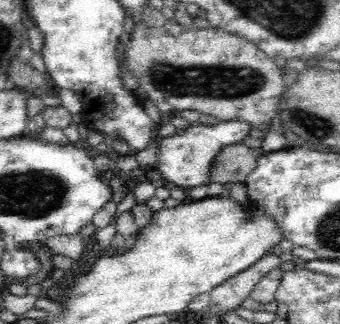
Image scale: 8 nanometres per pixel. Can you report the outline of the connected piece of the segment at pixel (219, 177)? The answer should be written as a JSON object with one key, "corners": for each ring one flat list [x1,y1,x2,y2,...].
{"corners":[[244,142,232,144,220,152,212,168,212,180,220,182,244,182,252,170,258,166,258,160,266,154,264,148,248,148]]}

